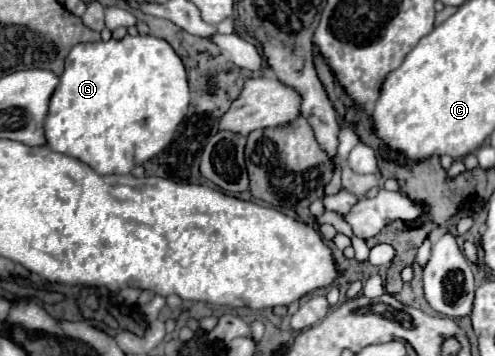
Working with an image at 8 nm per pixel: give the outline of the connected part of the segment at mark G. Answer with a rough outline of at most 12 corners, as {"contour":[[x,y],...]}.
{"contour":[[161,38],[77,44],[47,146],[99,174],[157,156],[189,106]]}

